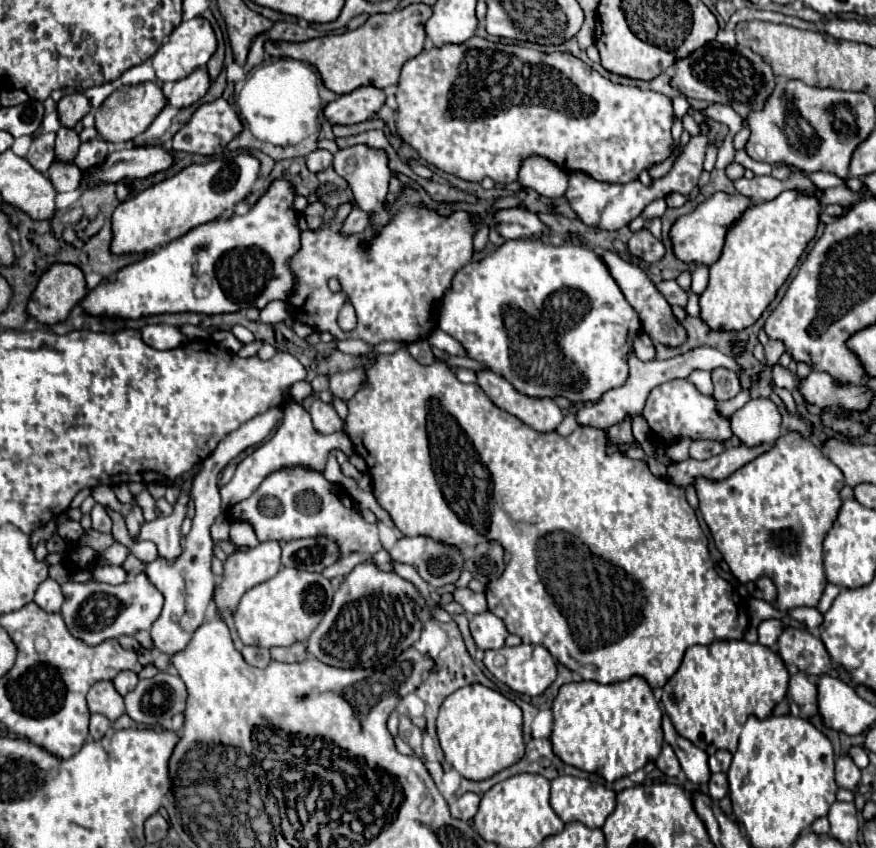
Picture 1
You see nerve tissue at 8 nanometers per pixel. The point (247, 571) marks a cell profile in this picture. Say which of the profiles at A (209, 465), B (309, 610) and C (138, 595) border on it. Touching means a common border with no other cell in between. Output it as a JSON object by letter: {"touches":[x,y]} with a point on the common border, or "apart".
{"A":{"touches":[212,594]},"B":{"touches":[254,586]},"C":"apart"}

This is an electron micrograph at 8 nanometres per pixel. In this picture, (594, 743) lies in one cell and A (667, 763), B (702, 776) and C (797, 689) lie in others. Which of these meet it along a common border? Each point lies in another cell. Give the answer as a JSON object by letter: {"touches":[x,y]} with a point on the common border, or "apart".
{"A":{"touches":[659,751]},"B":{"touches":[661,727]},"C":"apart"}

